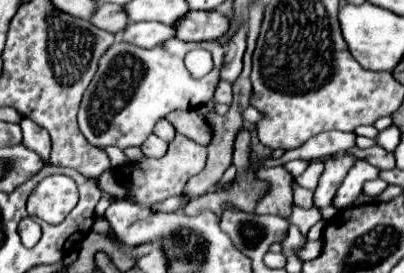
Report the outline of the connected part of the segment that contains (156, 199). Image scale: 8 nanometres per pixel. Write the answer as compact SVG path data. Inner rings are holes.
M175 136L169 142L167 154L161 158L141 158L135 164L127 164L123 168L119 168L119 184L123 184L127 188L127 198L129 202L137 202L139 206L151 206L151 204L159 204L169 196L181 194L185 190L185 184L191 176L199 174L205 168L207 162L207 148L183 138L183 136Z

